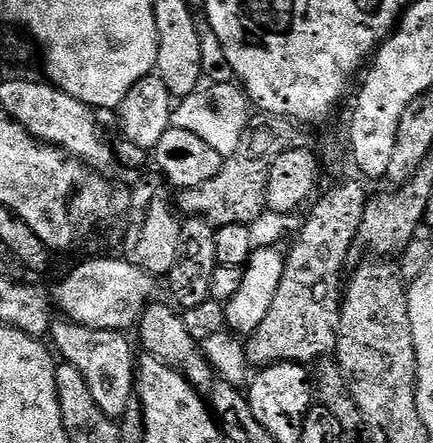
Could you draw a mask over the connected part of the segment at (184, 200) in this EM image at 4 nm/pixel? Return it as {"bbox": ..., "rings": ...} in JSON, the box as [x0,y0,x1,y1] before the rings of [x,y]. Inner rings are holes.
{"bbox":[174,123,290,227],"rings":[[[272,123],[249,126],[232,156],[225,158],[218,177],[197,187],[177,190],[174,207],[184,217],[206,217],[213,227],[250,224],[266,211],[266,181],[272,160],[290,146],[288,131]]]}

